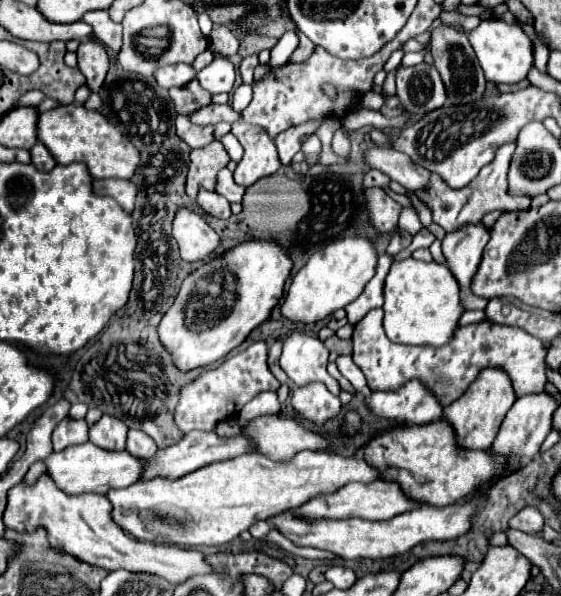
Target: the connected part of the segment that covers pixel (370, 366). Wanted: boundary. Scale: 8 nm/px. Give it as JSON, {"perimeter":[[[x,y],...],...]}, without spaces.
{"perimeter":[[[383,309],[369,311],[353,331],[353,361],[365,373],[367,387],[371,391],[393,391],[409,379],[421,379],[439,399],[441,405],[449,405],[459,399],[473,379],[485,367],[499,367],[513,379],[517,397],[539,393],[545,389],[545,347],[543,341],[529,335],[519,327],[497,325],[481,321],[465,327],[457,327],[453,339],[445,347],[417,347],[391,343],[383,331]]]}

